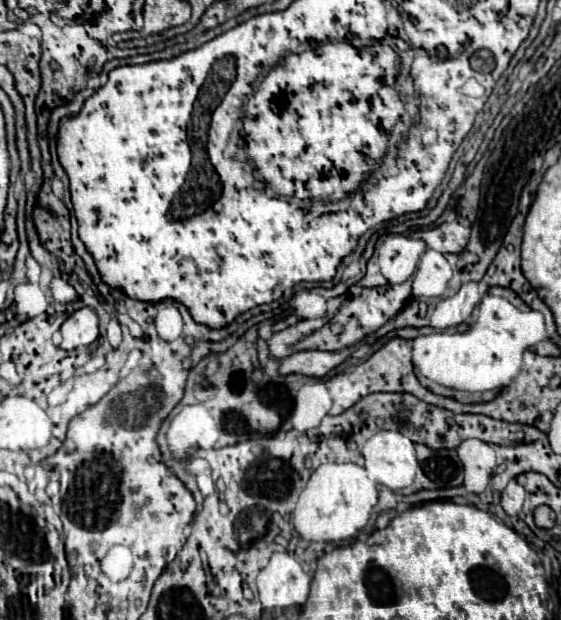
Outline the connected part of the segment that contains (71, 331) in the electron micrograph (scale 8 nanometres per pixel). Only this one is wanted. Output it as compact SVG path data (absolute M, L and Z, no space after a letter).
M80 308L76 310L60 328L62 332L62 344L64 350L76 350L78 346L90 346L98 340L98 314L92 308Z

